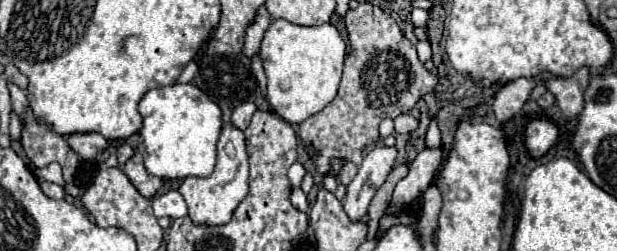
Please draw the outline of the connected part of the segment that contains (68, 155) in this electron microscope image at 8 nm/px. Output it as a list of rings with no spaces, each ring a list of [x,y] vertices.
[[[30,108],[26,112],[26,120],[24,120],[22,146],[34,166],[44,168],[50,162],[58,162],[64,170],[66,182],[74,180],[74,174],[78,170],[78,162],[80,162],[78,154],[68,146],[64,136],[56,134],[46,124],[36,122]]]

